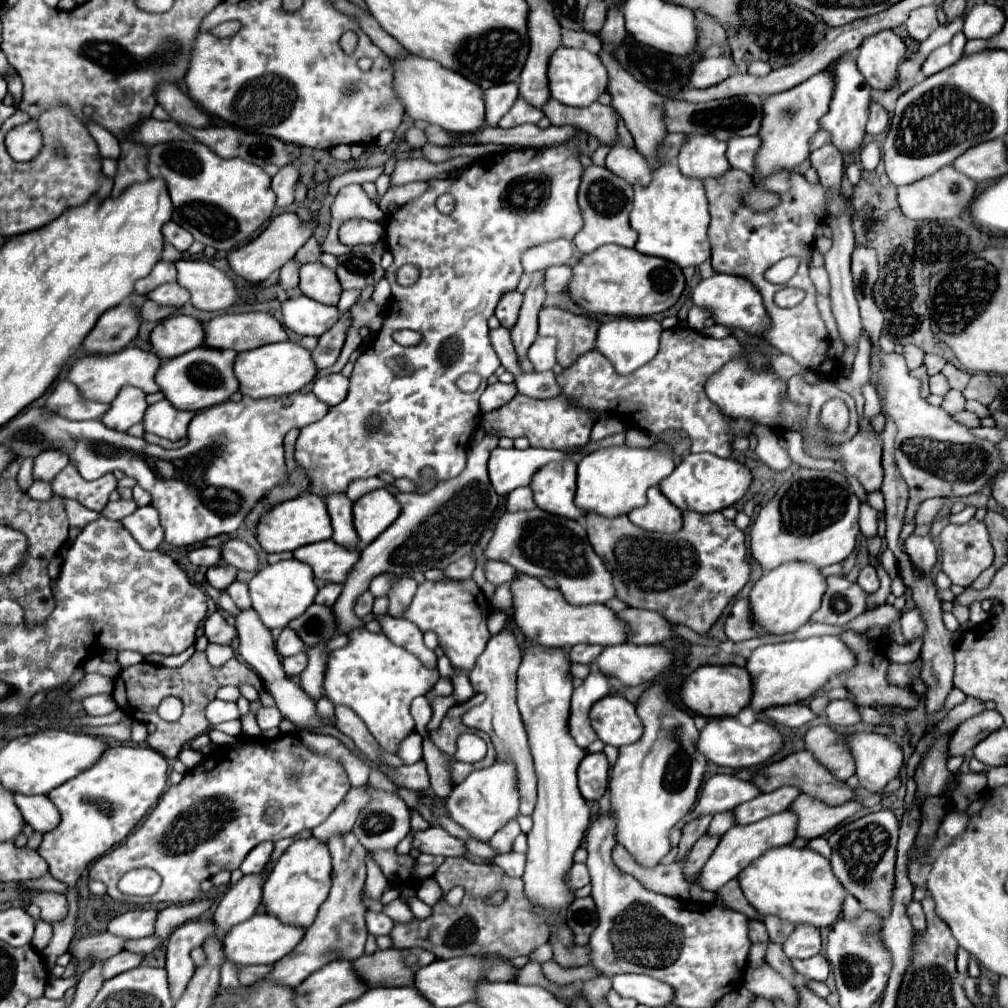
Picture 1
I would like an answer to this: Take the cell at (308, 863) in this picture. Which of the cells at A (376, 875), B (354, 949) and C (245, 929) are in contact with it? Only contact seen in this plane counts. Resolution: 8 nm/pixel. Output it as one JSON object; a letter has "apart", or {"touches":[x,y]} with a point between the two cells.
{"A":"apart","B":{"touches":[330,886]},"C":{"touches":[283,923]}}

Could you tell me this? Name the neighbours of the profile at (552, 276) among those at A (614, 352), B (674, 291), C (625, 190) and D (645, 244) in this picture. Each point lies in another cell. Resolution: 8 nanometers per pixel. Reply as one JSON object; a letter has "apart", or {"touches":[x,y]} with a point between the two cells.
{"A":"apart","B":{"touches":[571,277]},"C":"apart","D":"apart"}

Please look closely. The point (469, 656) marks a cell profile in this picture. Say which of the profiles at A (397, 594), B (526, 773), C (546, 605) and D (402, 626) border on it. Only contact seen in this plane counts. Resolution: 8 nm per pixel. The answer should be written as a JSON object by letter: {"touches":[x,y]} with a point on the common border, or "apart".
{"A":{"touches":[410,602]},"B":{"touches":[480,654]},"C":"apart","D":{"touches":[413,623]}}

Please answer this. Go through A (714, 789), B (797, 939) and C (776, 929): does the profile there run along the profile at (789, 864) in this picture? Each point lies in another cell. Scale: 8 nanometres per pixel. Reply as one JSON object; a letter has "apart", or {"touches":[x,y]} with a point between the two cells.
{"A":"apart","B":{"touches":[809,924]},"C":{"touches":[780,917]}}

